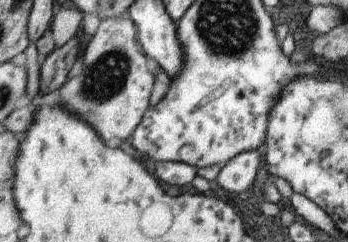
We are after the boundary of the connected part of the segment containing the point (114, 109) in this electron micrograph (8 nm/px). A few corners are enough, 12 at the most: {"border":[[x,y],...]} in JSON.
{"border":[[132,19],[101,20],[60,89],[106,142],[130,139],[155,76]]}

